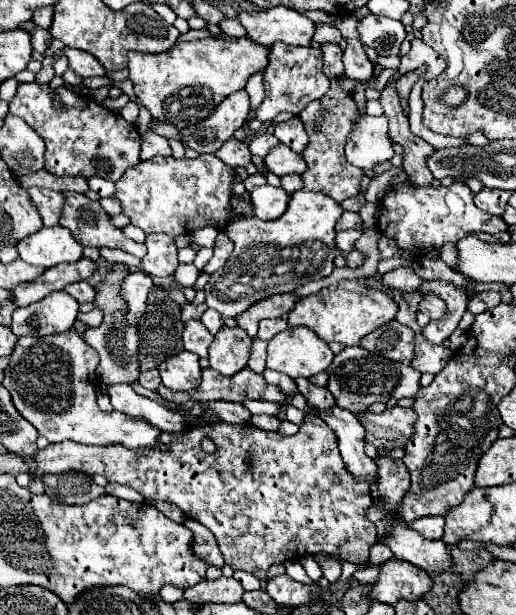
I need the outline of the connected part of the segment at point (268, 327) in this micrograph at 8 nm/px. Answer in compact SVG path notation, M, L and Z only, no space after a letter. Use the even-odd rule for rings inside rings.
M274 318L274 320L262 320L260 322L260 330L258 330L258 338L260 340L264 340L264 342L268 342L268 340L272 340L278 332L282 332L282 330L286 330L288 328L288 324L286 324L286 320L284 318Z

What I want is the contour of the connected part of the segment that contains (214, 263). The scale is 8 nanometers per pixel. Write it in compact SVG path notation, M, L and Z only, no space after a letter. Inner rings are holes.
M218 234L218 238L216 238L216 244L214 244L214 256L210 258L210 262L204 266L204 272L216 272L216 270L220 270L224 264L226 264L226 260L228 260L228 256L232 254L232 240L228 240L228 236L226 234Z

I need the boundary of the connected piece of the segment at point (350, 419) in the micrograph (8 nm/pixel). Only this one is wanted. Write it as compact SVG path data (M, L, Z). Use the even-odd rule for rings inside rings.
M332 408L330 412L320 412L320 418L338 436L338 446L342 460L354 480L364 480L370 484L372 496L376 498L376 472L378 466L364 452L364 426L358 418L342 408Z

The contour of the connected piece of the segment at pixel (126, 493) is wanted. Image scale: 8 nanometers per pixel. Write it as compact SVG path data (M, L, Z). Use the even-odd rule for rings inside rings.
M106 484L106 494L122 498L122 500L130 500L130 502L144 502L144 498L140 496L140 492L136 492L134 488L126 488L120 484Z

